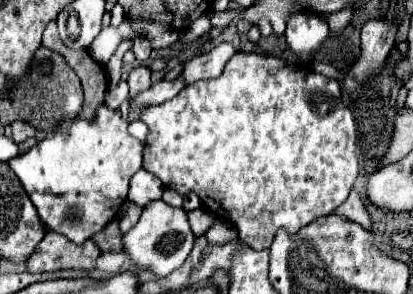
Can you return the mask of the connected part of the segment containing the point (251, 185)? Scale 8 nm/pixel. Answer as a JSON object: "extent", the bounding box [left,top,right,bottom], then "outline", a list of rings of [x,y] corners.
{"extent":[140,53,358,249],"outline":[[[236,53],[230,63],[226,65],[226,71],[218,79],[206,79],[202,83],[192,83],[180,95],[174,99],[168,99],[166,103],[152,105],[142,109],[140,119],[148,125],[150,133],[144,143],[144,159],[142,159],[142,169],[150,171],[156,175],[166,187],[174,189],[182,197],[186,193],[196,193],[202,201],[204,207],[214,211],[216,215],[228,219],[230,223],[236,225],[240,239],[252,247],[252,249],[268,249],[272,243],[272,237],[278,229],[286,231],[298,231],[300,227],[312,223],[314,219],[320,219],[324,215],[330,215],[344,199],[348,197],[356,177],[358,177],[358,159],[356,159],[356,125],[350,109],[344,105],[342,95],[340,95],[340,85],[336,79],[324,77],[320,73],[314,73],[310,69],[290,65],[282,57],[274,55],[256,55],[256,53]]]}

